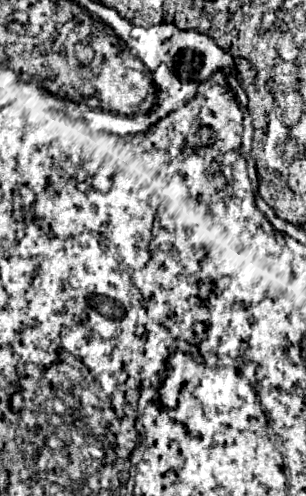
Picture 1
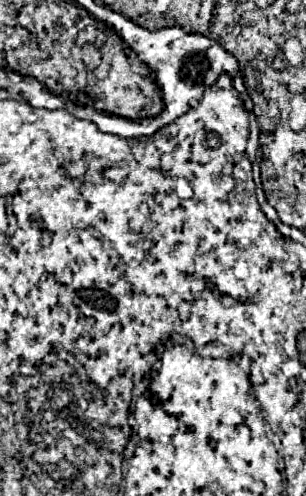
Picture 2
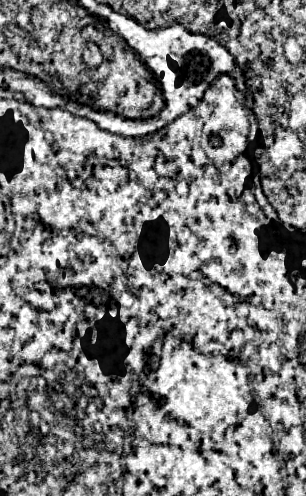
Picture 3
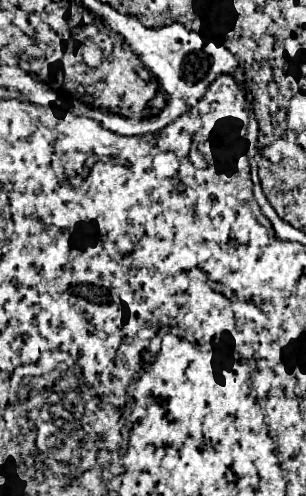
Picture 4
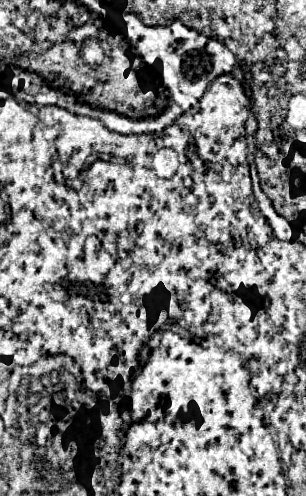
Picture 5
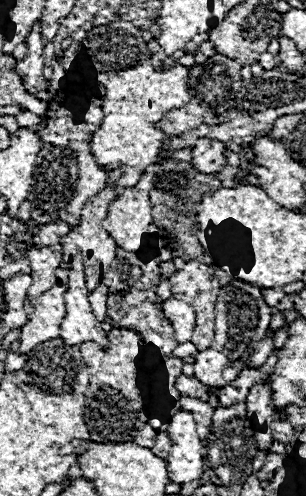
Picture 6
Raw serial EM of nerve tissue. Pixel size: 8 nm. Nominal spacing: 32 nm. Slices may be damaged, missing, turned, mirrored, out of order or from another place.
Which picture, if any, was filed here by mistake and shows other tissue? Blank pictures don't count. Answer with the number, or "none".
6

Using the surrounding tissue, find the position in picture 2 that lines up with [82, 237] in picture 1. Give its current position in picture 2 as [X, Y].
[76, 232]

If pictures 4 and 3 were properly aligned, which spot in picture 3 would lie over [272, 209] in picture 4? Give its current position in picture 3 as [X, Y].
[272, 209]

